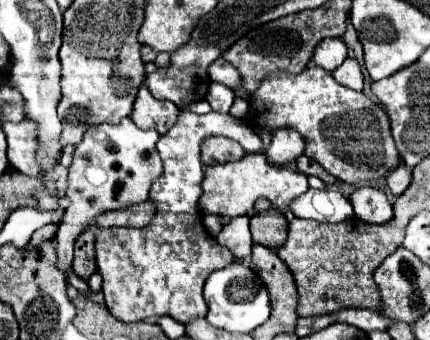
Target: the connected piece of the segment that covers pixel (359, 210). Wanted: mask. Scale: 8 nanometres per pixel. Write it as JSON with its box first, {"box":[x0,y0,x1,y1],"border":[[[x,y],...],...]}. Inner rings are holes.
{"box":[349,187,393,223],"border":[[[359,187],[349,197],[355,215],[367,223],[385,223],[393,217],[389,197],[375,187]]]}

